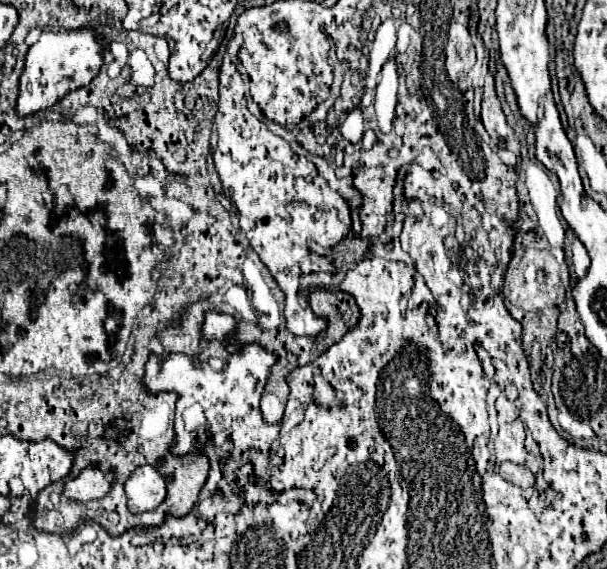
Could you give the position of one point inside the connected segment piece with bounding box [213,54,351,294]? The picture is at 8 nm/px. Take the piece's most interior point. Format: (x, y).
(282, 202)

